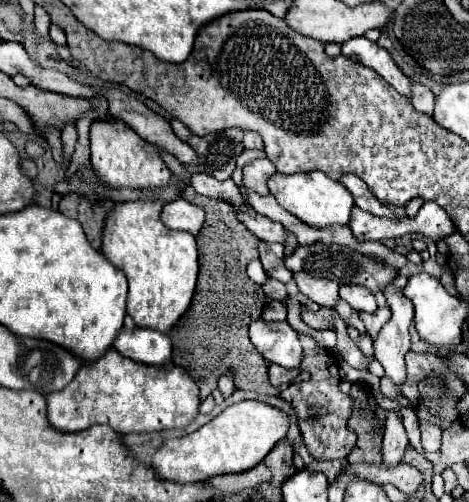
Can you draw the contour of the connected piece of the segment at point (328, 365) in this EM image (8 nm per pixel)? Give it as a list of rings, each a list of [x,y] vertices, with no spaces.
[[[301,335],[303,341],[303,361],[295,369],[295,373],[307,371],[309,379],[303,383],[293,383],[295,389],[285,387],[279,397],[283,397],[287,403],[293,405],[299,417],[299,429],[303,435],[303,441],[307,445],[307,451],[311,457],[319,461],[335,461],[345,459],[351,449],[355,447],[355,433],[347,431],[347,419],[353,411],[353,399],[339,389],[339,369],[333,355],[329,355],[327,349],[319,347],[317,341],[309,335]]]

